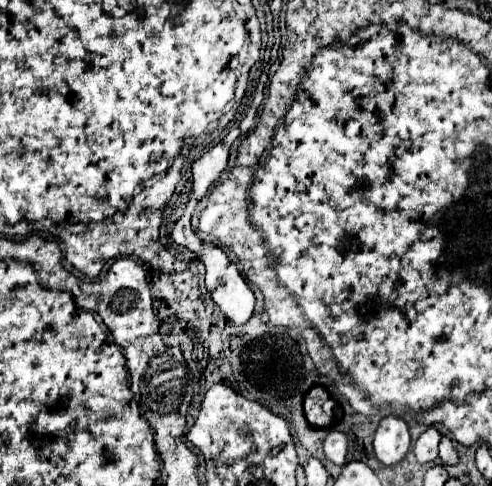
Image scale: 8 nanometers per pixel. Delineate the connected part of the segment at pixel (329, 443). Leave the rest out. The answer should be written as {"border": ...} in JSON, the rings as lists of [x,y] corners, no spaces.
{"border":[[[330,430],[324,438],[324,454],[338,466],[346,464],[346,446],[346,436],[338,430]]]}

